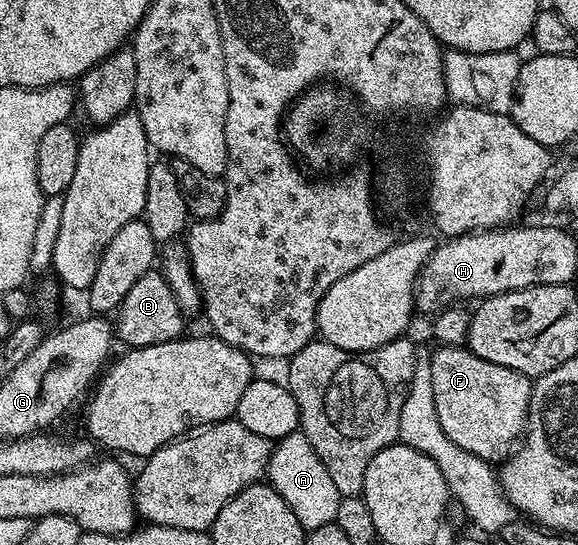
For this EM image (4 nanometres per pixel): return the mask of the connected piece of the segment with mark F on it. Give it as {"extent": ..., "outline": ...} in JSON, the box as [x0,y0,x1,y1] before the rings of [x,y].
{"extent":[430,345,533,463],"outline":[[[440,345],[436,350],[431,354],[430,383],[442,431],[462,451],[470,451],[470,455],[478,455],[489,463],[503,462],[521,440],[528,420],[533,378],[510,367],[498,367],[498,363],[486,363],[486,359],[478,359],[467,347]]]}

